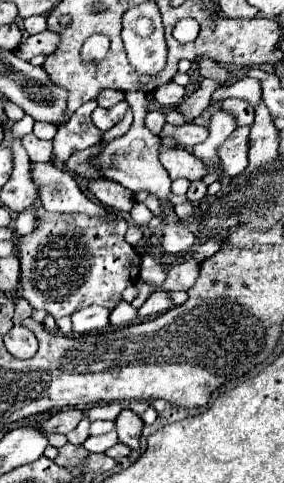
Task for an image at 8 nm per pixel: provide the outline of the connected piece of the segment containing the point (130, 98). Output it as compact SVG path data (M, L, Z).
M125 91L125 99L133 111L132 126L125 135L114 139L103 149L103 153L95 159L95 165L99 165L105 171L107 179L117 181L123 187L127 187L131 191L147 191L147 193L159 197L161 205L167 211L171 211L173 203L169 201L169 195L171 195L173 181L171 181L169 173L163 169L163 165L159 163L159 137L151 135L144 123L147 107L151 103L151 95L143 93L143 91Z

